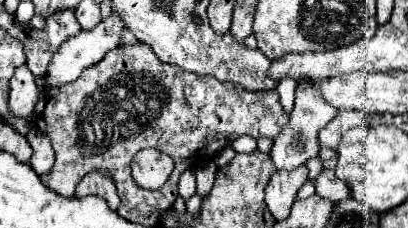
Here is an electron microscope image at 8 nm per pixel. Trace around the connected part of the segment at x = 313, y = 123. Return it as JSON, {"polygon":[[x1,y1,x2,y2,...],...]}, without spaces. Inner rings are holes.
{"polygon":[[300,78,298,86,296,86,296,104,292,110,292,120,288,124,288,128,282,130,282,134,278,138,274,138,274,148,270,152,274,166,278,170,294,170,302,164,306,164,306,160,318,156,318,132,322,126,326,126,330,122,330,118,336,116,336,108,330,106,322,94,318,94,318,86,314,86,312,78]]}

